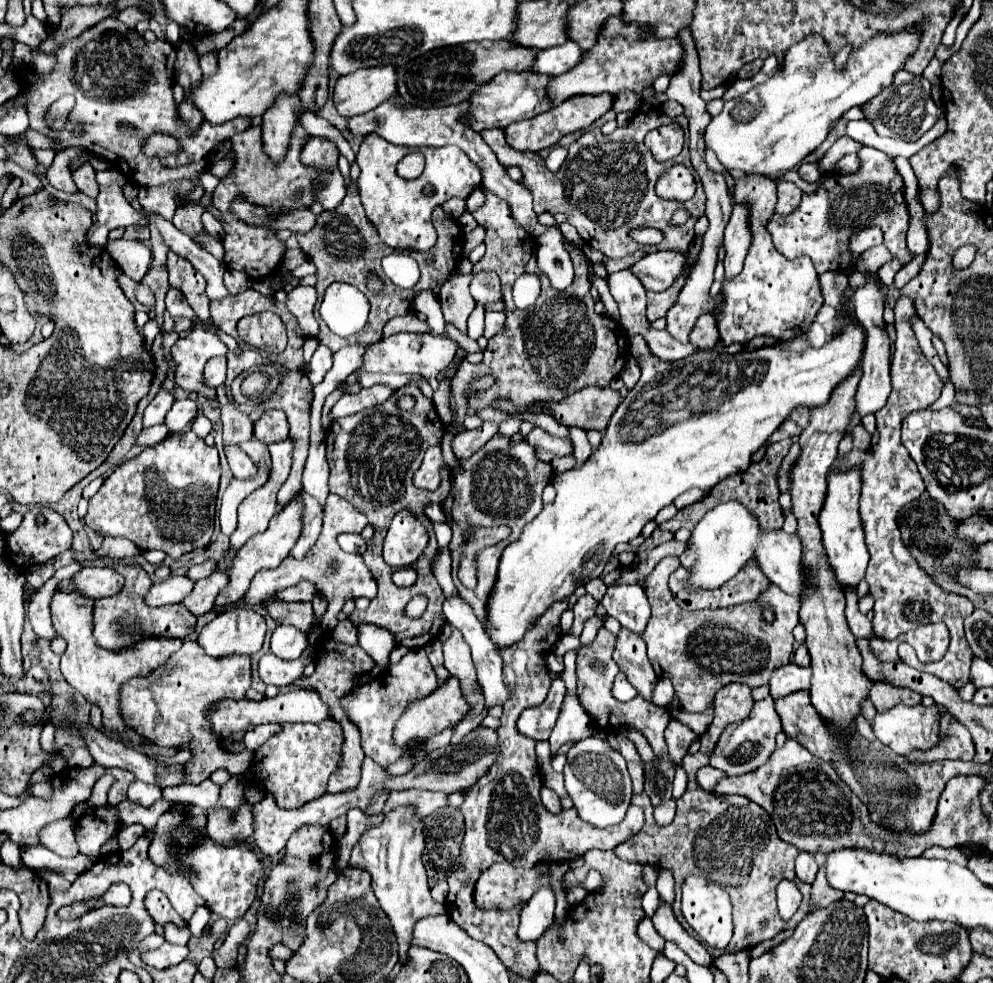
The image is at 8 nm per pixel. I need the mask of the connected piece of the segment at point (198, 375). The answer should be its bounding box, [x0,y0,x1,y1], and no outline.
[171,325,227,404]

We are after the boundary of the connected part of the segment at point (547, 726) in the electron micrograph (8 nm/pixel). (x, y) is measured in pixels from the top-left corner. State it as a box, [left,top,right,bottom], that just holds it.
[517,678,567,740]

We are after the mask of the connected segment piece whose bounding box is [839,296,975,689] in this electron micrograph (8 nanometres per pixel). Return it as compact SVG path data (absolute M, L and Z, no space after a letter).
M901 296L895 304L895 354L891 360L891 382L893 390L887 400L887 404L877 412L877 430L879 430L879 442L871 446L869 450L851 450L845 454L839 470L851 470L861 468L861 498L859 498L859 510L861 520L865 528L865 544L871 554L865 580L869 582L869 588L873 590L875 600L875 616L873 616L873 628L877 638L895 640L899 634L909 632L911 628L917 628L921 624L933 624L933 622L945 622L951 632L951 646L947 650L947 656L934 664L922 664L921 671L935 676L941 676L942 680L950 683L957 689L970 681L970 668L973 650L969 648L965 634L963 634L963 620L973 612L971 600L959 594L943 592L929 576L919 568L915 558L909 554L909 550L903 546L899 538L897 528L897 512L903 504L913 502L925 492L923 478L919 476L917 464L913 464L909 452L901 444L901 424L903 418L913 412L927 408L933 404L943 388L943 382L931 362L923 356L911 320L917 316L913 310L913 300L907 296Z

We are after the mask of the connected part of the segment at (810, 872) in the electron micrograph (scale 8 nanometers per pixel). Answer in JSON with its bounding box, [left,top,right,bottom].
[795,852,819,884]

